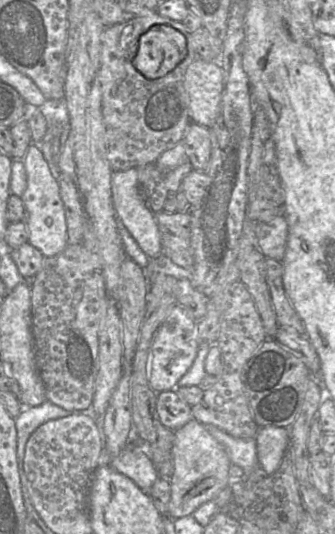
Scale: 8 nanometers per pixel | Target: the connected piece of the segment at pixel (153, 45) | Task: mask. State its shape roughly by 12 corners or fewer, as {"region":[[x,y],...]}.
{"region":[[155,25],[139,40],[135,68],[165,76],[185,58],[179,31]]}

